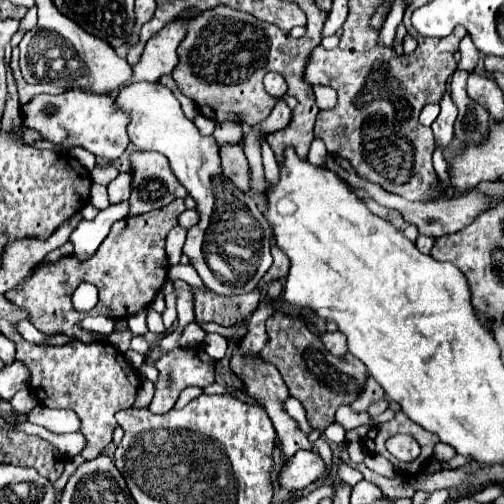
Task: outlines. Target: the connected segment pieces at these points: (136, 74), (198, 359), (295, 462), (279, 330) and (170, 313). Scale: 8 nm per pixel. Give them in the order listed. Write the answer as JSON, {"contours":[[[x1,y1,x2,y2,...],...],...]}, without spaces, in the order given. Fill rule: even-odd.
{"contours":[[[193,13,177,17,165,29,161,29,157,33,157,37,147,41,141,61,133,67,133,81,155,83,155,81,159,81,161,75,173,71,173,67,177,65,177,45,181,43,181,37,185,37,183,19,187,19,191,15]],[[199,345,199,347,179,347,179,349,173,349,173,351,163,354,155,362,155,367,159,369,159,381,155,385,151,411,153,413,167,413,169,409,173,409,179,393,185,387,197,385,197,387,203,389,203,387,215,383,215,367,217,367,217,361,213,357,209,357,207,351]],[[297,451,281,469,279,483,289,491,305,489,327,473,325,461,315,451]],[[277,311,267,319,267,335,269,345,261,351,261,359,273,363,281,371,291,397,299,399,307,409,309,425,315,431,325,431,325,427,335,421,335,411,341,405,351,405,361,395,369,377,365,365,349,353,343,357,331,355,315,333,283,311]],[[169,293,165,295,165,301,167,301,167,309,163,311,163,323,165,327,171,327,175,321,177,321,177,311,175,311,175,293]]]}

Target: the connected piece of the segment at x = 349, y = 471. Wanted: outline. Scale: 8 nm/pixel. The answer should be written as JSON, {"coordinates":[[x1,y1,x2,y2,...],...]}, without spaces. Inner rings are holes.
{"coordinates":[[340,462,338,465,338,476,340,480,345,483,349,483,351,487,353,487,353,485,357,485,357,483,363,479,363,475,361,475,357,469,353,469,353,467,350,467,343,462]]}

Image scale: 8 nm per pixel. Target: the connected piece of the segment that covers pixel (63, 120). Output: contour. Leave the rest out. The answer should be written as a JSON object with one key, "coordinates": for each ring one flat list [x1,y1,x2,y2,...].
{"coordinates":[[71,89,59,95,35,95,29,103,21,105,21,117,27,129,37,131,43,141,61,147,61,151,83,147,97,157,117,159,129,143,129,117,125,117,125,113,113,107,113,97,81,93,81,89]]}

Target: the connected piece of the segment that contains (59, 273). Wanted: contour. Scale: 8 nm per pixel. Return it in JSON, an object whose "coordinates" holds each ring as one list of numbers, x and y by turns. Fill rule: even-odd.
{"coordinates":[[175,199,165,209,143,213,141,217,127,217,115,221,109,235,91,259,77,261,77,257,69,255,59,259,57,263,39,265,21,291,7,291,5,297,15,305,25,307,31,315,31,323,47,335,65,333,79,337,81,341,95,341,91,335,85,335,79,329,81,319,89,315,105,315,109,319,131,317,155,299,169,271,165,255,165,237,177,225,177,215,183,211,183,199],[85,281,93,283,99,289,99,303,89,313,77,313,71,305,71,295,77,285]]}

